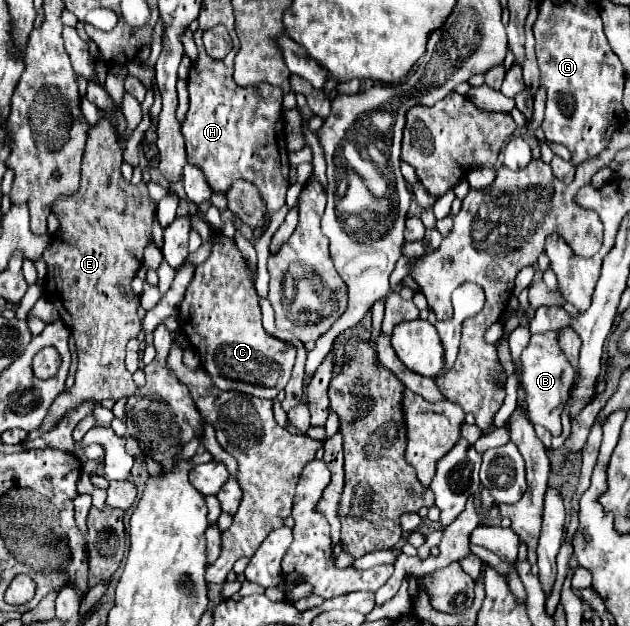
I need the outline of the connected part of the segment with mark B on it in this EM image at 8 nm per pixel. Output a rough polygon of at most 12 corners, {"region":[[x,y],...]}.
{"region":[[559,333],[531,335],[521,353],[527,415],[561,433],[575,369]]}

